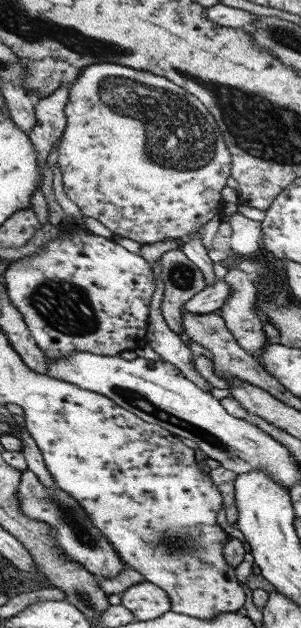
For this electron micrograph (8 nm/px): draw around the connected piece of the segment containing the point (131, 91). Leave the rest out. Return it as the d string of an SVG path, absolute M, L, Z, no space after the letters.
M92 63L92 65L84 67L80 71L78 79L72 83L64 111L67 124L57 147L58 163L63 175L64 193L68 199L81 208L80 213L84 217L94 217L96 221L103 223L104 227L109 229L114 236L120 235L144 246L188 236L202 228L214 215L224 213L224 202L220 191L226 187L226 181L231 176L232 158L224 143L220 125L212 117L212 113L195 95L188 93L183 87L176 85L164 76L154 75L146 70L135 70L116 63Z

